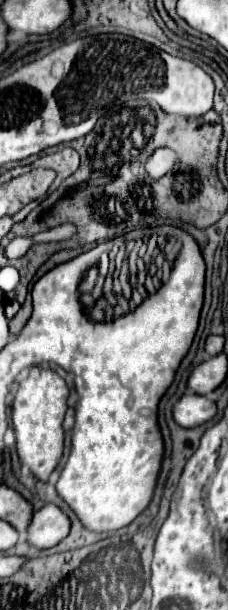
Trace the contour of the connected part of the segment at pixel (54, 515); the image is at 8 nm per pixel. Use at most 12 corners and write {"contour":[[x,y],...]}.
{"contour":[[48,503],[36,511],[28,533],[36,547],[68,537],[70,519]]}

